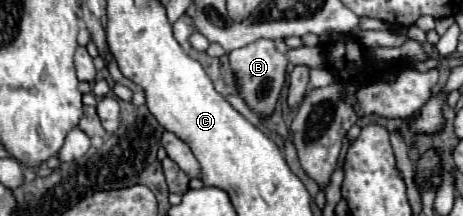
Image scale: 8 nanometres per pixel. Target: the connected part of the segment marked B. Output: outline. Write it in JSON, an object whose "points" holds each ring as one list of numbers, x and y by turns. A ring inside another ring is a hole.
{"points":[[256,40,254,44,248,44,240,50,234,50,228,54,230,58,230,68,232,74,236,78,236,88,238,88,238,96,244,100,244,104,258,114,260,118,268,118,272,116,276,102,280,98,284,80,286,80,286,64,288,58,284,54,280,54,274,46,274,40]]}

